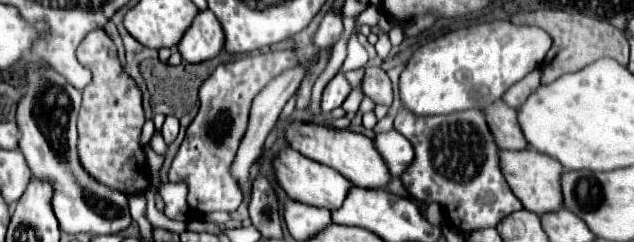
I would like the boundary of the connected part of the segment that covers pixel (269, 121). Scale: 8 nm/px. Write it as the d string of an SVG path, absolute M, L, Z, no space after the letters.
M314 57L305 64L300 63L299 67L291 69L291 71L287 71L287 73L281 73L277 79L271 81L271 85L267 85L267 87L253 99L253 107L251 107L251 117L249 117L247 133L245 133L245 137L243 137L243 143L239 145L239 151L237 151L235 161L231 163L231 175L233 175L235 183L241 187L243 193L249 191L249 171L251 171L251 167L255 165L255 161L259 159L259 155L261 155L261 151L263 151L263 143L265 143L269 131L273 129L273 125L275 125L275 121L277 121L281 109L285 107L285 103L295 95L299 83L301 83L301 79L303 79L303 73L305 73L310 65L316 62L316 59L317 58Z

